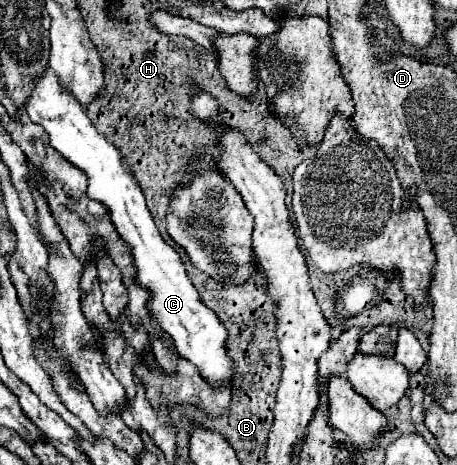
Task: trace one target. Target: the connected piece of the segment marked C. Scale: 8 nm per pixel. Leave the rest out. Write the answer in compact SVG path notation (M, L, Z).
M49 68L39 76L35 90L27 98L25 110L33 122L45 128L51 146L63 158L67 158L71 164L75 164L87 174L89 178L87 196L99 200L109 208L111 220L119 236L133 250L137 266L137 282L151 290L151 300L147 306L153 318L161 324L161 328L167 334L171 334L175 346L179 348L179 354L199 368L201 376L207 380L207 384L211 384L213 392L221 392L227 388L231 396L235 396L237 394L237 388L233 386L235 362L227 352L229 332L221 324L219 316L215 316L215 312L199 300L199 290L195 290L195 286L191 284L179 252L173 246L169 246L159 234L153 216L145 204L141 188L121 166L119 150L109 140L99 136L85 108L67 90L63 90L59 78Z

